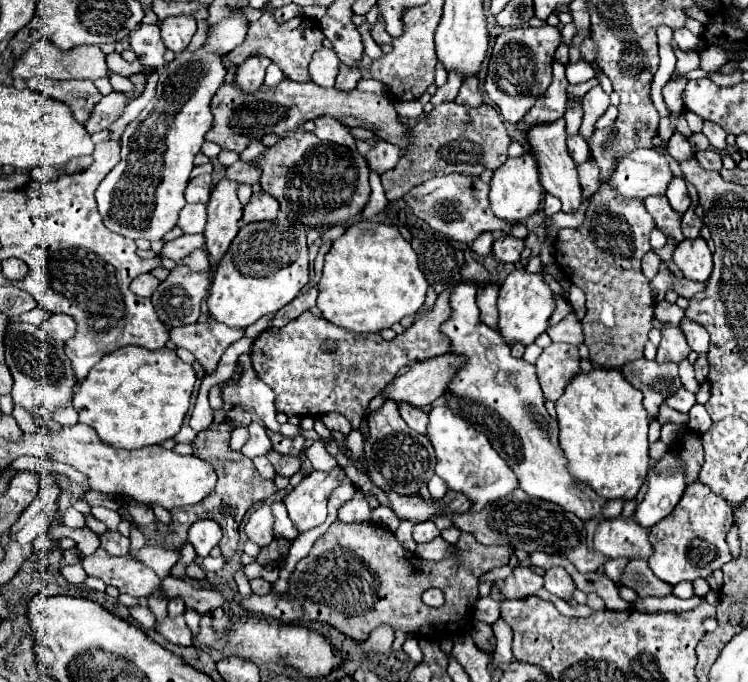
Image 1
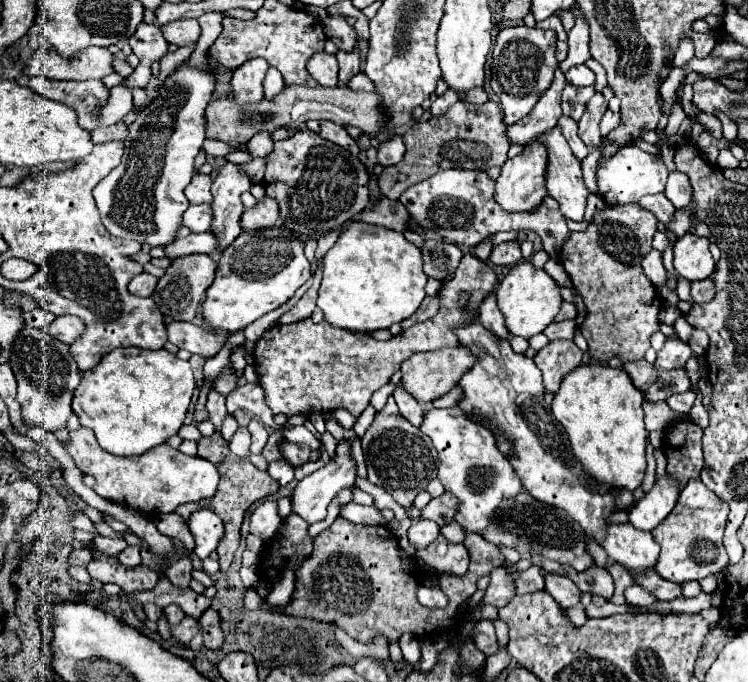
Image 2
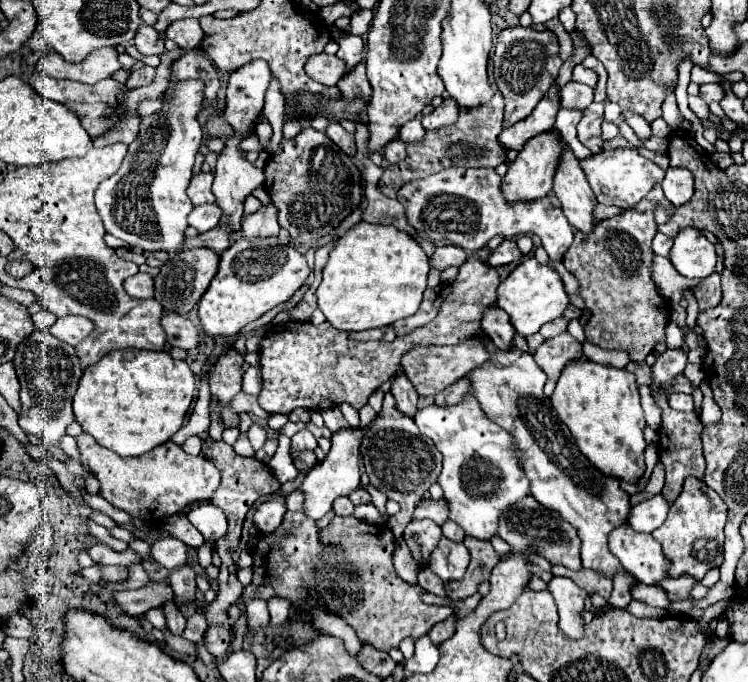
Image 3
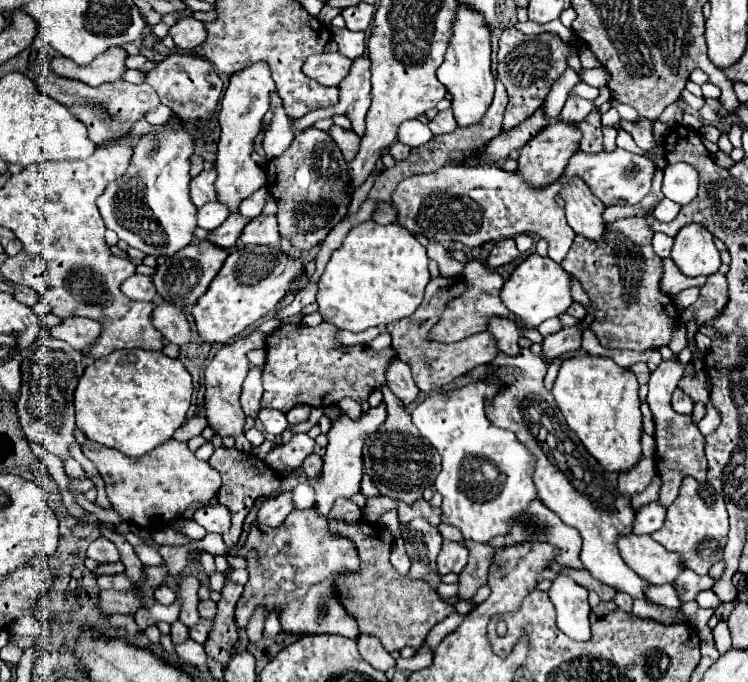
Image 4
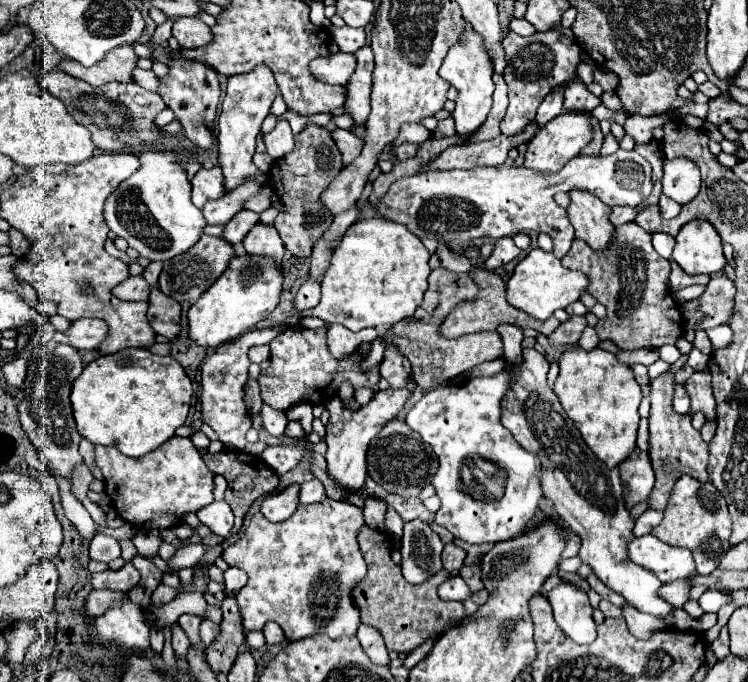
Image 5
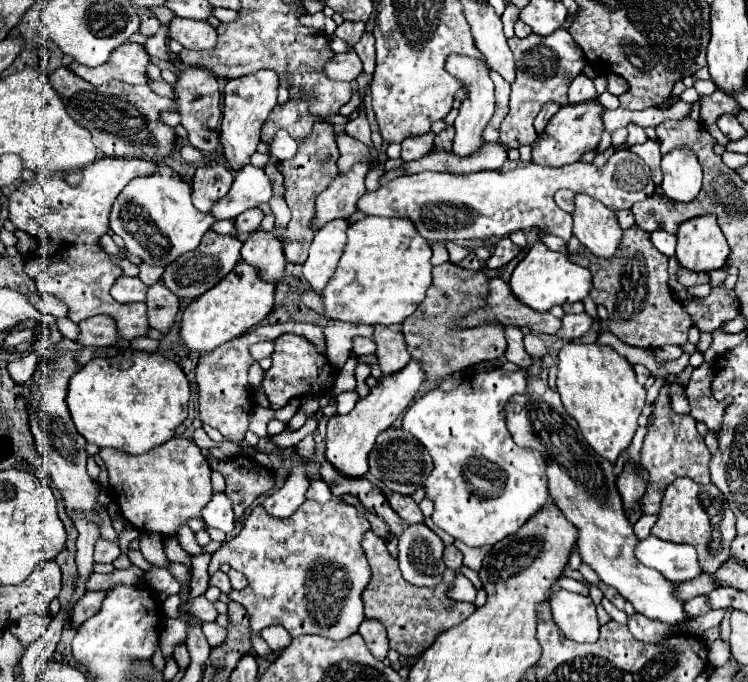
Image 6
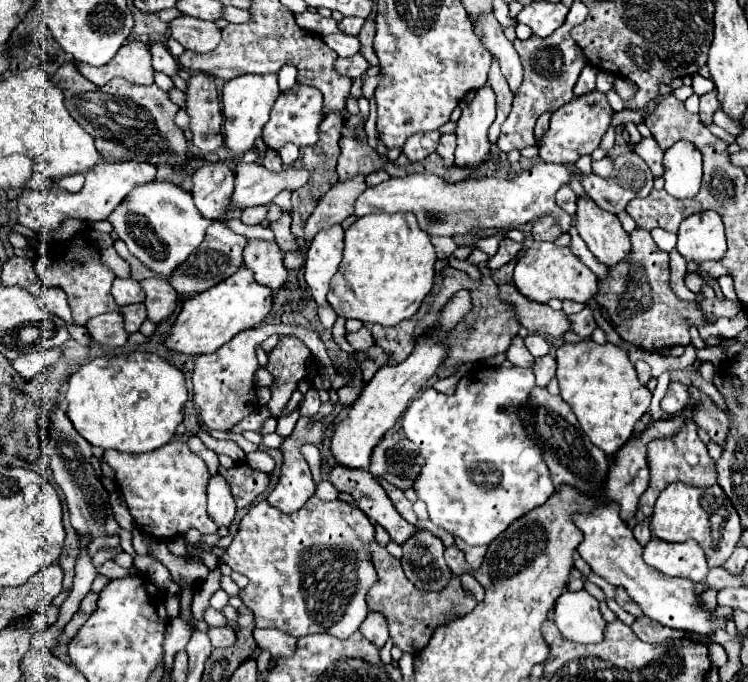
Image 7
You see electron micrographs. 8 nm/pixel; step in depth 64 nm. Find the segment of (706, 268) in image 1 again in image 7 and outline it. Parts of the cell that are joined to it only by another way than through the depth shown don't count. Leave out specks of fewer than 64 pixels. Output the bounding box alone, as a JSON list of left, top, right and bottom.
[676,212,726,262]

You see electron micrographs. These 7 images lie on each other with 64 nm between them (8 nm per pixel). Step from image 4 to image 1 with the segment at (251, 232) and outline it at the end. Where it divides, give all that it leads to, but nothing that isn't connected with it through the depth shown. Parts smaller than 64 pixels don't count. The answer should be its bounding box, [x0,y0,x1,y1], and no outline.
[242,192,278,222]

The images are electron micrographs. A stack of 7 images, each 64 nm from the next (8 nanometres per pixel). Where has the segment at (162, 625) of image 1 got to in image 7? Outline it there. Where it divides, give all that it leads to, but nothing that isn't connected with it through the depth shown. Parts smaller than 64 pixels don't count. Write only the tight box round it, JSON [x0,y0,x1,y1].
[208,628,236,648]

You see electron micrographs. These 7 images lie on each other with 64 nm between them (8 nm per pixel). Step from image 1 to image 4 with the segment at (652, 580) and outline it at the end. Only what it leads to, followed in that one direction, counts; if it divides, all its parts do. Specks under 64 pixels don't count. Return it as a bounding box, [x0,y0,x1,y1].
[676,570,718,602]

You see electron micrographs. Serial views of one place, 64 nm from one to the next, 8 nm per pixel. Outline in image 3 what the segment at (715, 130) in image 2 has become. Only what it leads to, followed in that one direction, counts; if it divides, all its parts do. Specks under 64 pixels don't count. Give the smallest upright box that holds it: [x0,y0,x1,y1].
[688,96,710,120]

